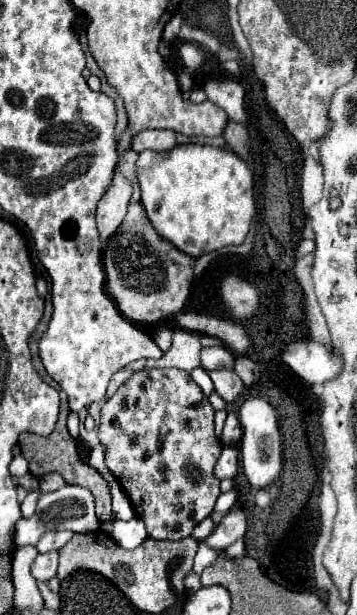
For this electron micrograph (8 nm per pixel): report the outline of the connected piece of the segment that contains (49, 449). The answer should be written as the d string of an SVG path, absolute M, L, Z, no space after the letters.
M55 386L55 390L59 390L59 398L61 398L61 408L59 408L59 420L57 420L57 426L53 430L53 434L49 436L25 436L21 434L19 436L19 444L21 444L21 454L27 458L29 462L29 472L37 478L45 476L45 474L51 474L51 472L59 472L67 484L79 484L79 486L85 486L93 492L95 496L95 504L97 504L97 514L101 520L111 520L113 518L113 510L111 510L111 492L109 492L109 486L107 482L97 474L97 470L93 470L87 462L83 462L79 458L79 452L77 452L77 444L75 440L69 436L67 432L67 416L69 416L69 406L67 406L67 396L65 392Z

